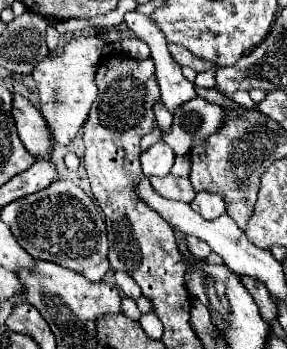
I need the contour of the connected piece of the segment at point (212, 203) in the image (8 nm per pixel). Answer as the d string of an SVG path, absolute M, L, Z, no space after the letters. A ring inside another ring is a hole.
M196 193L194 201L190 203L190 207L200 213L204 219L216 219L216 215L224 213L224 199L220 199L220 195L212 195L212 193Z

